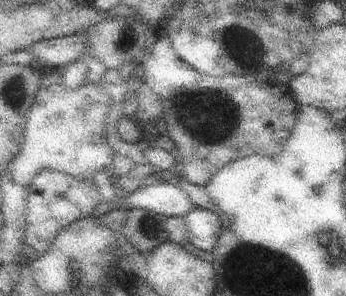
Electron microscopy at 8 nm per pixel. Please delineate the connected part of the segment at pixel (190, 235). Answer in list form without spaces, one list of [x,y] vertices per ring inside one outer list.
[[[192,209],[185,217],[188,243],[203,251],[213,251],[225,226],[213,211]]]

